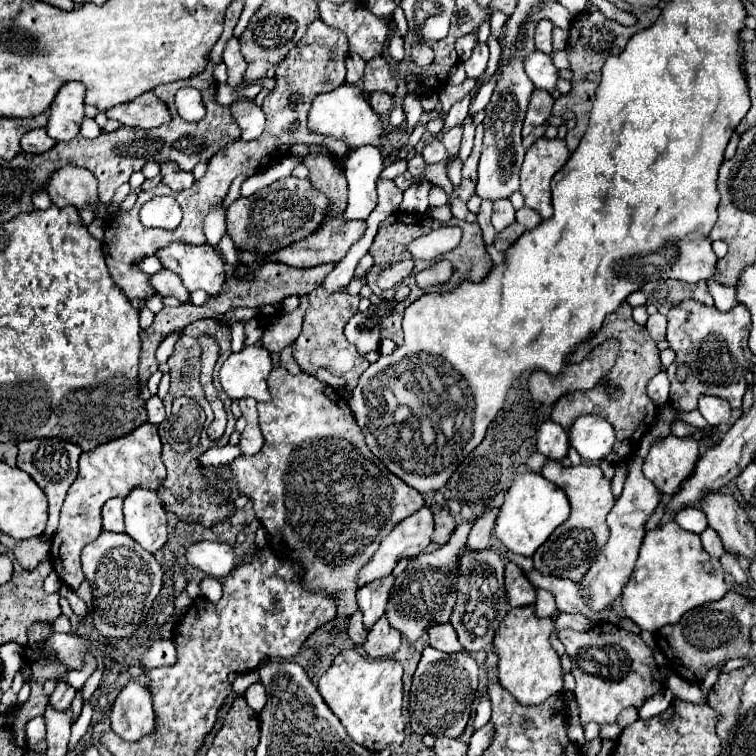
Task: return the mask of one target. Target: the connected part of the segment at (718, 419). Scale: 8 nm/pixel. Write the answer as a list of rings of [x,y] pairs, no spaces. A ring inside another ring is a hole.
[[[702,396],[698,400],[698,410],[700,410],[700,414],[706,418],[706,422],[710,426],[726,424],[732,418],[730,404],[726,404],[726,400],[716,398],[716,396]]]

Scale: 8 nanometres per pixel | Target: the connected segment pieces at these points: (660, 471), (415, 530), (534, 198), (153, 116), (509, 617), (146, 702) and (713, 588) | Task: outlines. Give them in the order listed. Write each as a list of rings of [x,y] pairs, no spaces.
[[[666,436],[650,446],[642,470],[650,482],[658,484],[662,494],[672,496],[678,492],[680,482],[690,476],[698,458],[698,442],[692,436]]]
[[[422,506],[418,512],[404,518],[388,536],[382,540],[378,552],[372,560],[360,570],[358,586],[364,586],[372,580],[386,578],[396,568],[398,560],[414,558],[426,550],[434,534],[434,516],[428,506]]]
[[[538,138],[528,150],[520,170],[520,192],[526,206],[536,210],[542,218],[552,216],[550,180],[566,164],[570,150],[560,138]]]
[[[146,92],[128,104],[114,106],[106,112],[108,118],[122,122],[124,126],[134,128],[158,128],[172,120],[168,106],[154,96],[154,92]]]
[[[534,606],[512,608],[502,620],[496,638],[494,650],[500,658],[500,682],[502,686],[522,704],[532,706],[546,702],[552,694],[558,694],[564,686],[564,672],[560,666],[560,656],[550,644],[550,634],[554,630],[552,618],[538,618]]]
[[[128,682],[112,704],[112,730],[122,740],[136,742],[154,730],[154,720],[150,690],[138,682]]]
[[[672,520],[646,532],[636,568],[622,590],[622,608],[640,630],[658,632],[662,626],[676,624],[688,610],[720,600],[729,590],[720,560],[704,550],[698,534],[686,532]]]

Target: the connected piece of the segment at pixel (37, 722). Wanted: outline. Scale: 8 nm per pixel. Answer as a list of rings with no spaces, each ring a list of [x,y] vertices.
[[[38,716],[38,718],[34,718],[34,720],[30,720],[26,724],[26,736],[28,736],[26,742],[28,742],[30,748],[36,746],[36,744],[40,744],[40,742],[44,742],[46,728],[44,728],[44,718],[42,716]]]

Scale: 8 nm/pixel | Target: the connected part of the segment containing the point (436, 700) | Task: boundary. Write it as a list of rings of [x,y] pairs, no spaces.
[[[426,646],[420,658],[420,664],[416,668],[414,674],[414,682],[412,682],[412,702],[410,702],[410,724],[412,730],[420,736],[432,734],[434,738],[440,736],[448,736],[448,738],[458,738],[470,718],[470,706],[474,700],[478,688],[478,664],[476,660],[468,654],[468,652],[438,652],[432,646]]]

